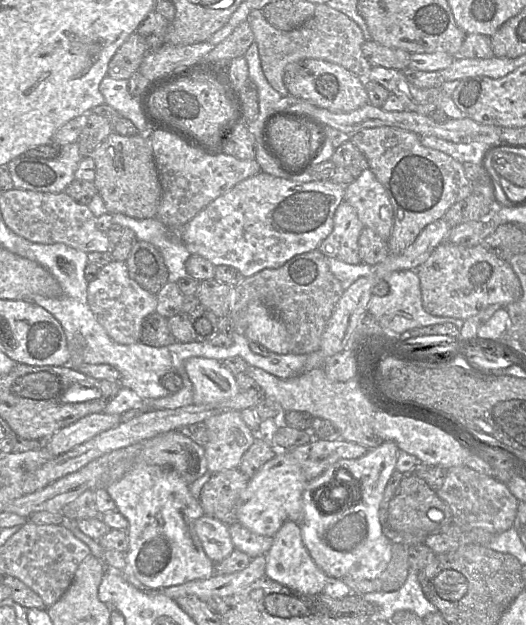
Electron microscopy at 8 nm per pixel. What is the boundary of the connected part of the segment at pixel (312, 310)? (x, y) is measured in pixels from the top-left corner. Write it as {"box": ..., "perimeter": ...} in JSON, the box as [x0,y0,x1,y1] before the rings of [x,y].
{"box":[228,249,344,354],"perimeter":[[[318,249],[298,254],[277,269],[263,269],[260,272],[244,277],[231,288],[228,316],[234,324],[234,331],[244,336],[247,328],[247,308],[249,303],[261,302],[285,325],[290,336],[290,353],[309,354],[319,349],[325,326],[331,317],[344,289],[340,281],[332,274],[325,257]]]}

